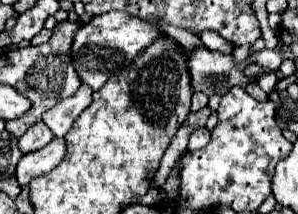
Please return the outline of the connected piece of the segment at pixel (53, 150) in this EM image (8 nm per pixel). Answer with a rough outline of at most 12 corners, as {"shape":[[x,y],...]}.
{"shape":[[54,138],[26,154],[16,168],[18,182],[48,174],[66,156],[66,140]]}

